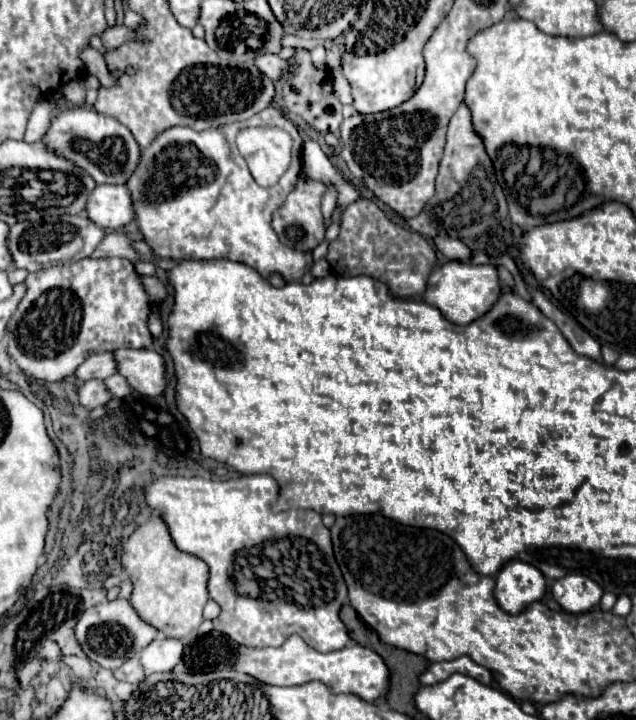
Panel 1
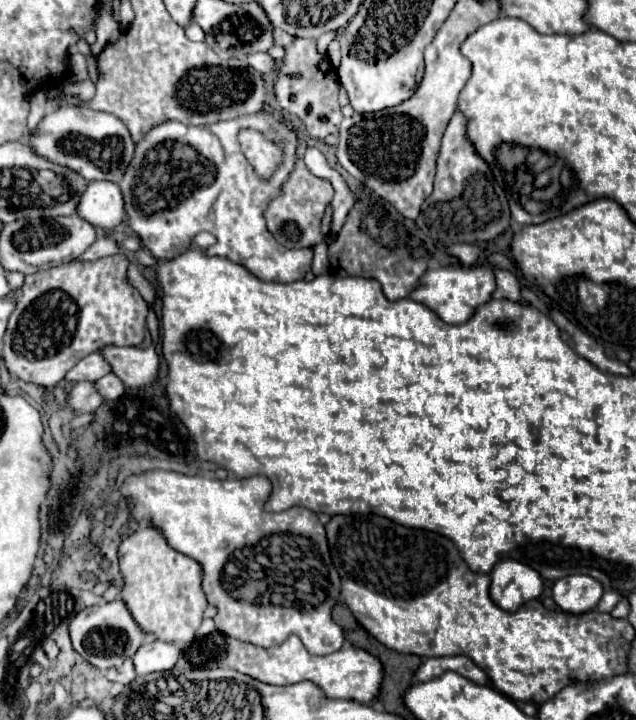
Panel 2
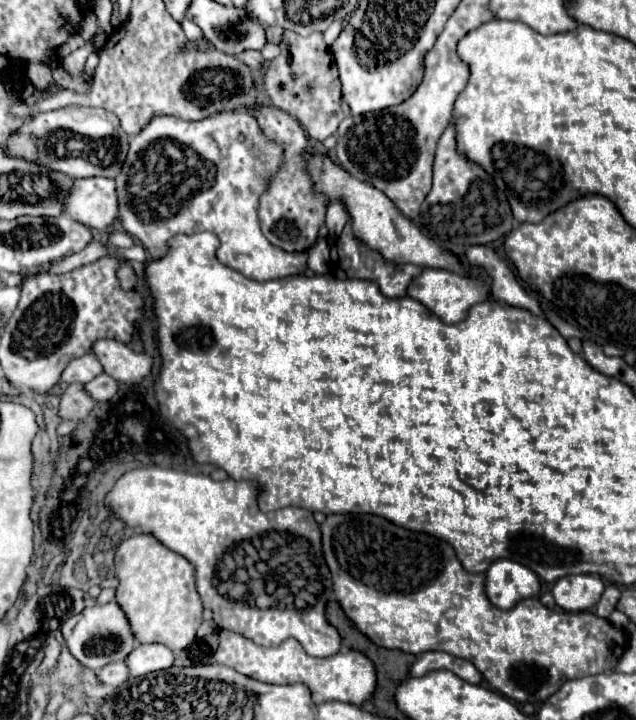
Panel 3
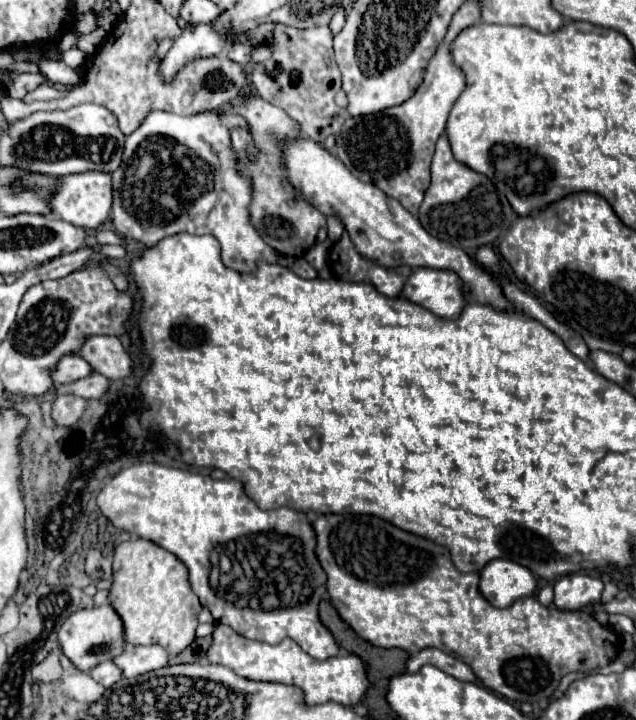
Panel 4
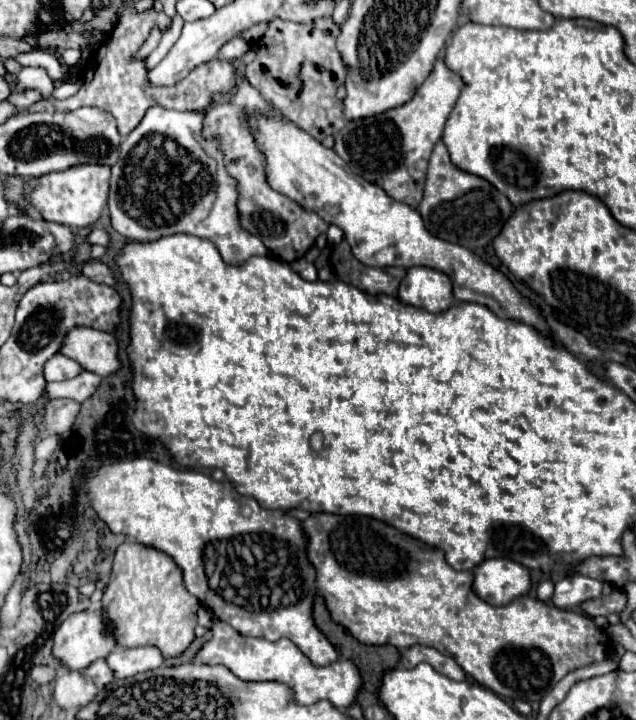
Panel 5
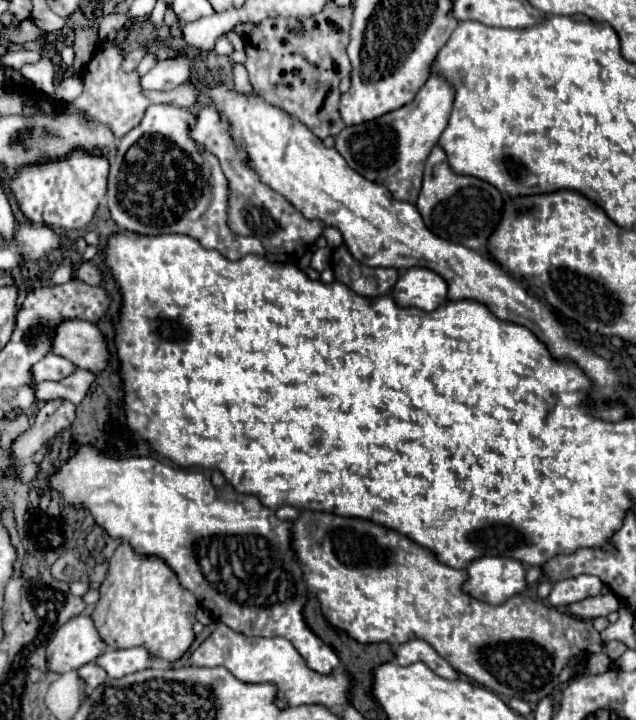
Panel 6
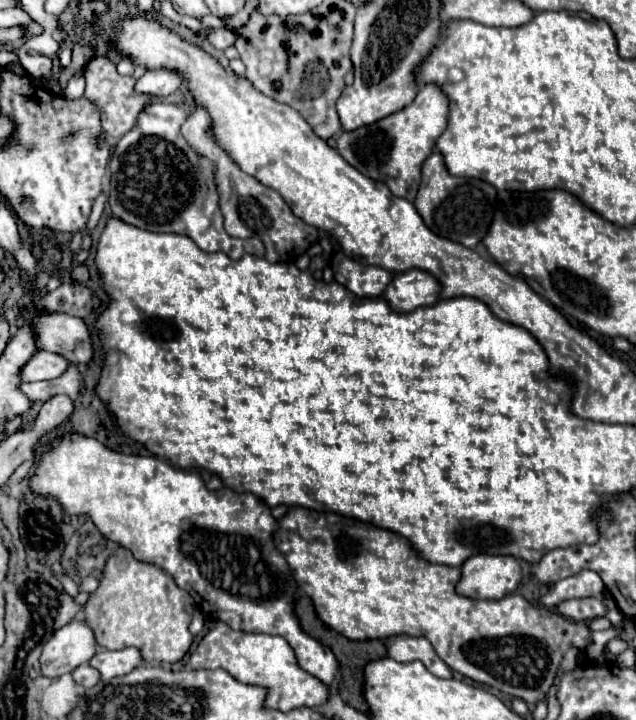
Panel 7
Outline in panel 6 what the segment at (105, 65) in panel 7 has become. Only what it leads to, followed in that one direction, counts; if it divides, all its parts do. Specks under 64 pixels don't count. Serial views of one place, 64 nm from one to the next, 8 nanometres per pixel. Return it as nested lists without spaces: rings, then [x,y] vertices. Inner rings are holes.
[[[104,48],[96,52],[96,56],[88,62],[84,68],[84,92],[74,100],[74,104],[80,110],[86,110],[94,120],[104,124],[106,128],[112,128],[112,134],[120,140],[124,134],[128,134],[136,124],[140,124],[144,110],[150,104],[176,104],[182,108],[192,108],[196,104],[196,84],[194,80],[190,84],[182,84],[180,88],[172,92],[144,92],[138,82],[136,72],[122,72],[120,70],[122,56],[118,48]]]

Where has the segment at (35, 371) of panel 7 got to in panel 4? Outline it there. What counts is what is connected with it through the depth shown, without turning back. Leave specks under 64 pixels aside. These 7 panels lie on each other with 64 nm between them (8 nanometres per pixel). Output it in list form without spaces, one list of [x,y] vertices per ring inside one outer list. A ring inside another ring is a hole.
[[[68,354],[62,356],[58,360],[58,364],[52,368],[50,376],[54,380],[54,384],[62,384],[62,382],[74,382],[78,378],[84,378],[92,374],[92,368],[86,360],[82,360],[78,354]]]

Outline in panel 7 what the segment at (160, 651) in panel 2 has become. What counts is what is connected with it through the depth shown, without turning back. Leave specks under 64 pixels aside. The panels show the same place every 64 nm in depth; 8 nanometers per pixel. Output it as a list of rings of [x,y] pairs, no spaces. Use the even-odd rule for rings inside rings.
[[[124,648],[118,652],[100,650],[100,652],[96,652],[96,656],[88,664],[100,672],[104,682],[108,682],[114,676],[128,674],[130,670],[140,666],[142,658],[140,658],[140,652],[136,648]]]

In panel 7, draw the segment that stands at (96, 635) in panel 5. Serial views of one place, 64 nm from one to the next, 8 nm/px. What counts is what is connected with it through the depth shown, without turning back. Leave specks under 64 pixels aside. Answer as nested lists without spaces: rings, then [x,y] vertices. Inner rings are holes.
[[[84,620],[66,624],[55,630],[51,638],[44,642],[40,656],[40,670],[46,678],[60,678],[72,672],[76,666],[88,662],[96,654],[96,642],[92,630]]]

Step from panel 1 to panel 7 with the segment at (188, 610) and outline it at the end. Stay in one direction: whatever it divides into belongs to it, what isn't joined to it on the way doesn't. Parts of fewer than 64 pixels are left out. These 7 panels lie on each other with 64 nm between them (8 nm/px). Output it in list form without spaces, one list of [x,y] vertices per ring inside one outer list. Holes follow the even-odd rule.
[[[118,546],[106,560],[100,586],[82,606],[84,622],[92,628],[96,644],[108,650],[134,646],[146,662],[178,662],[192,644],[188,632],[190,614],[184,608],[186,592],[158,566],[136,560],[130,550]]]

